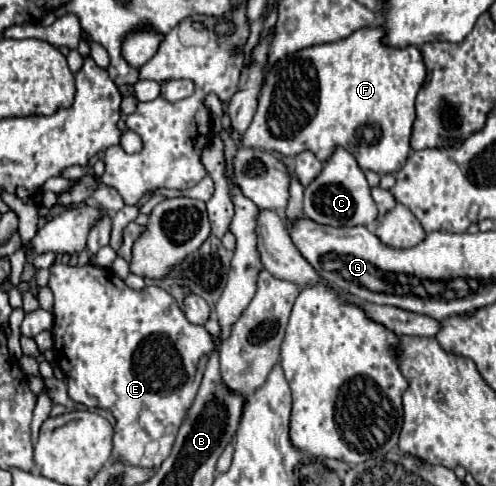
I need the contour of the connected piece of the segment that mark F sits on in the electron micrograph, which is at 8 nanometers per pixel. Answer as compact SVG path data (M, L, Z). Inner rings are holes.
M365 26L353 32L349 38L311 46L279 60L267 74L267 82L259 94L255 118L241 136L241 144L249 148L275 150L285 158L293 158L303 150L311 150L321 162L333 154L335 146L343 146L345 150L353 150L351 154L357 158L363 170L393 174L403 168L411 152L409 140L415 122L415 96L425 80L425 68L417 46L391 48L383 44L385 36L387 32L383 32L383 26Z

